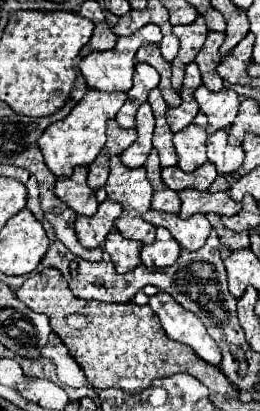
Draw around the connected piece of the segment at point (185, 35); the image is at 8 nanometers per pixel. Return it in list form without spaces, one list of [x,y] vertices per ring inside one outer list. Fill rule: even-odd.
[[[197,16],[197,20],[193,24],[173,26],[173,34],[179,38],[181,46],[203,46],[209,30],[205,26],[205,18]]]

